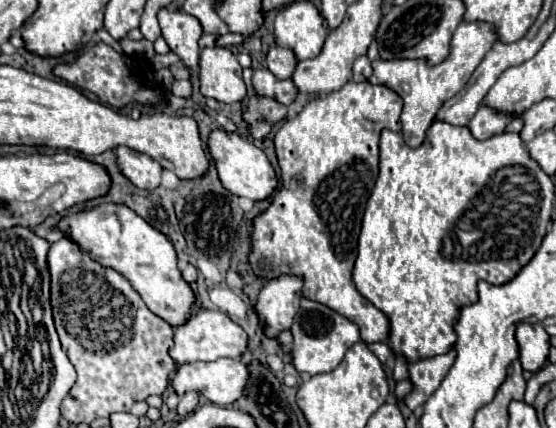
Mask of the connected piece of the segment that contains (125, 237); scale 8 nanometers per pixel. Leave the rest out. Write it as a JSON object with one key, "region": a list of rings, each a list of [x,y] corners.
{"region":[[[100,204],[90,210],[66,214],[58,222],[58,228],[64,236],[70,234],[70,240],[74,240],[92,260],[120,272],[156,316],[172,326],[186,322],[192,312],[190,306],[194,304],[194,292],[180,276],[176,250],[162,232],[154,230],[134,210],[124,204]]]}

